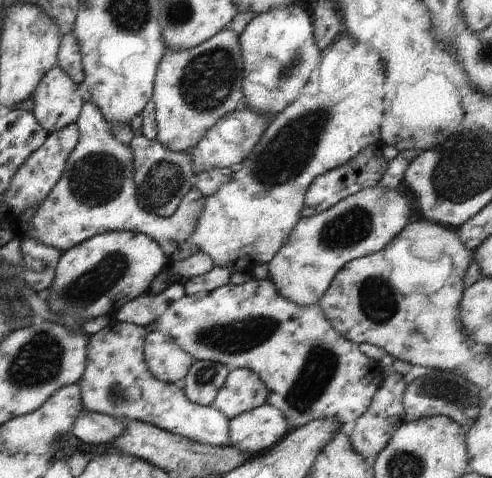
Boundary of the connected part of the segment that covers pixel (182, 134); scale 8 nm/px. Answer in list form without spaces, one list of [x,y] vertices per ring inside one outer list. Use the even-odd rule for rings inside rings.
[[[226,28],[192,50],[168,50],[163,54],[160,64],[158,64],[151,99],[155,104],[155,139],[160,144],[164,144],[168,150],[189,154],[220,118],[224,118],[226,114],[241,107],[243,101],[242,83],[246,78],[243,72],[243,58],[238,38],[238,33]]]

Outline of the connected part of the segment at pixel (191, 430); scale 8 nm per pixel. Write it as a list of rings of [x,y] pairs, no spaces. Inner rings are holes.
[[[111,320],[109,325],[89,337],[88,348],[86,348],[86,354],[88,354],[86,368],[82,378],[77,382],[81,392],[83,408],[90,412],[112,416],[112,418],[145,422],[156,426],[156,428],[167,430],[172,434],[184,436],[184,438],[189,438],[194,442],[200,442],[200,444],[231,446],[230,433],[228,432],[229,418],[226,418],[222,412],[216,410],[212,405],[202,406],[188,400],[181,383],[162,382],[154,378],[154,375],[148,370],[143,352],[144,339],[147,334],[146,327]],[[134,388],[140,388],[140,392],[142,392],[140,398],[134,401],[122,399],[122,392],[134,390]]]

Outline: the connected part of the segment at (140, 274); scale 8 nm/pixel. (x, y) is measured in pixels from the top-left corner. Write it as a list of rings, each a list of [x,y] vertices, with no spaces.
[[[132,231],[105,232],[64,251],[56,264],[52,286],[44,293],[49,309],[57,317],[54,323],[74,332],[85,332],[82,324],[100,316],[112,315],[127,302],[149,292],[152,280],[170,263],[160,245],[147,234]]]

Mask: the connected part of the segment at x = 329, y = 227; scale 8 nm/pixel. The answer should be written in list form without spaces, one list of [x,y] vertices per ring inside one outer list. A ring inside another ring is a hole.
[[[367,188],[344,198],[320,214],[301,217],[287,241],[269,262],[268,279],[276,292],[298,306],[315,305],[337,272],[351,260],[384,250],[410,222],[412,206],[400,188]]]

